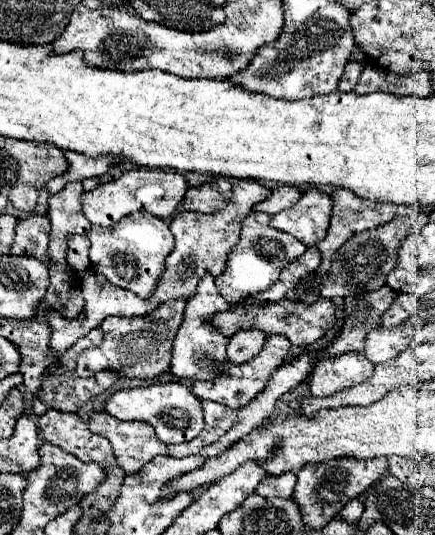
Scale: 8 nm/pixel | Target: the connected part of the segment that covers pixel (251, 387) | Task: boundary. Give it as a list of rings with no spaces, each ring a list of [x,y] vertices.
[[[269,336],[263,350],[255,356],[255,360],[247,362],[247,364],[241,364],[241,366],[235,366],[231,362],[225,364],[225,370],[219,378],[211,380],[211,382],[193,382],[191,386],[191,392],[201,398],[201,400],[213,400],[213,402],[219,402],[223,406],[229,406],[233,410],[241,408],[241,406],[247,406],[259,392],[263,392],[263,388],[267,386],[267,380],[271,378],[271,374],[283,366],[285,362],[285,356],[291,352],[291,342],[287,342],[287,338],[283,336]]]

